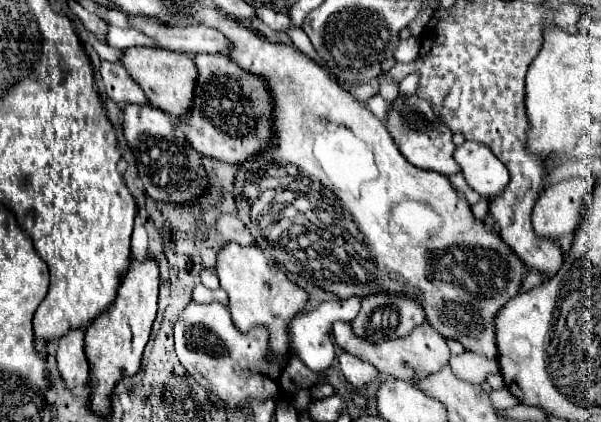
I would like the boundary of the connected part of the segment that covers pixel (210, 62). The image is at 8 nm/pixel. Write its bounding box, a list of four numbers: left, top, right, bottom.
[179,55,269,163]

